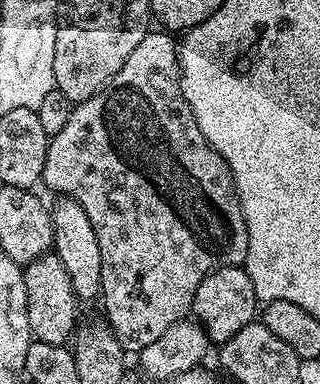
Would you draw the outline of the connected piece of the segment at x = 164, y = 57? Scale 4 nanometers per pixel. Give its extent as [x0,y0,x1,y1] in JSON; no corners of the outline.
[42,29,248,353]

